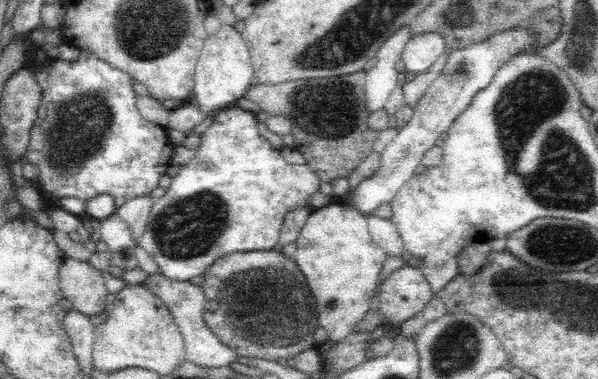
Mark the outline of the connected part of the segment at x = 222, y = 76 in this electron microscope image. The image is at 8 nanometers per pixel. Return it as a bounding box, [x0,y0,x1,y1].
[188,22,255,112]

